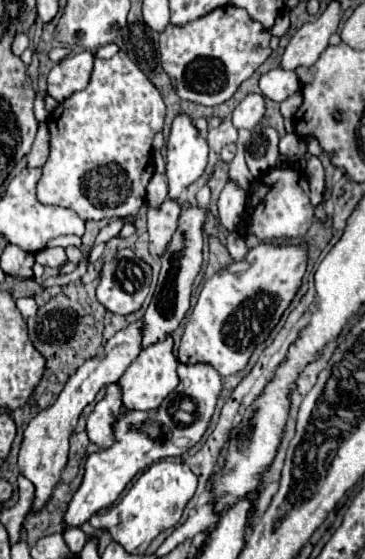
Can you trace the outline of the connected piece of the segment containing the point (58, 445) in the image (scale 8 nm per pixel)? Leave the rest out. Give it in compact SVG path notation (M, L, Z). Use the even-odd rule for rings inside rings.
M142 318L132 322L128 328L116 332L104 344L102 356L94 356L94 358L86 360L78 368L78 372L74 376L70 376L70 380L66 382L58 400L50 408L42 410L28 424L28 428L24 430L24 442L22 442L22 448L20 448L18 466L20 466L22 476L28 478L34 484L34 506L30 508L30 512L42 510L44 504L48 502L48 498L52 496L52 490L60 482L62 468L66 466L66 460L68 460L68 438L74 432L82 410L90 402L94 402L94 396L100 392L100 388L120 380L120 376L126 372L126 368L138 358L140 350L142 350Z

